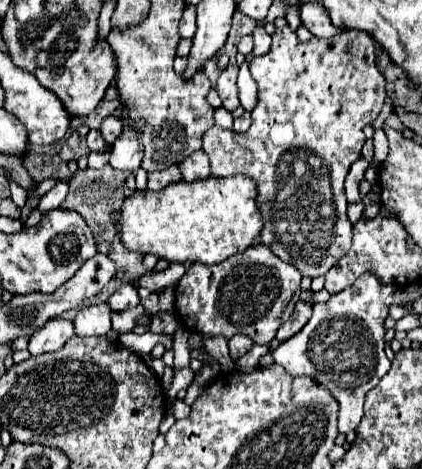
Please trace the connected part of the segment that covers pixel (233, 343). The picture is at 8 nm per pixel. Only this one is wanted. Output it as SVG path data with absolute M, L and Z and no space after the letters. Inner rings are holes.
M234 336L228 340L228 348L232 352L232 360L238 360L238 356L246 354L252 348L252 340L248 340L248 336Z

